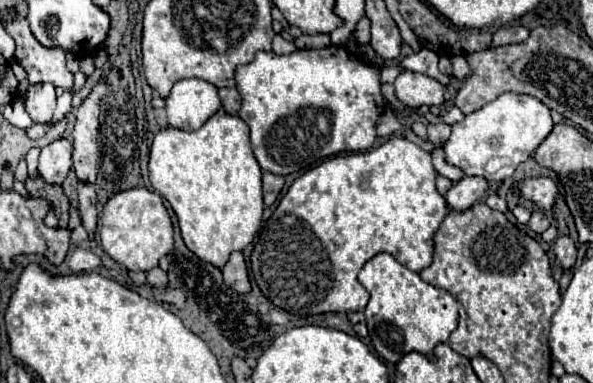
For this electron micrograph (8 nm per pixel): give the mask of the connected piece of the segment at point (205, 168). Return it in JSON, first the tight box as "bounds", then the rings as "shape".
{"bounds":[149,111,263,269],"shape":[[[225,111],[215,113],[201,129],[181,131],[181,129],[161,129],[151,145],[149,157],[149,181],[153,189],[169,201],[173,207],[181,237],[189,251],[193,251],[203,261],[217,265],[219,269],[229,261],[233,251],[243,251],[257,235],[263,221],[263,191],[261,191],[261,167],[253,157],[249,145],[249,127],[241,117],[229,115]]]}

